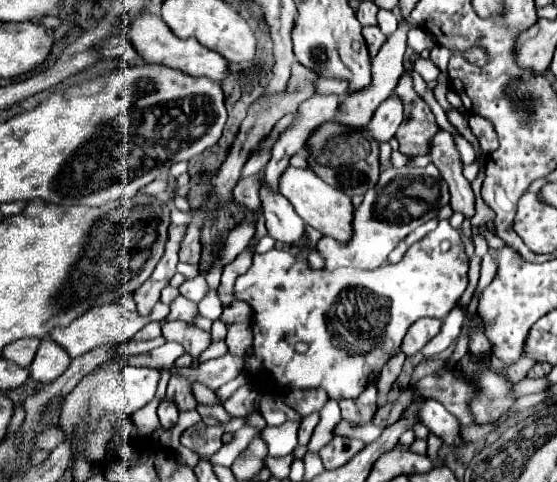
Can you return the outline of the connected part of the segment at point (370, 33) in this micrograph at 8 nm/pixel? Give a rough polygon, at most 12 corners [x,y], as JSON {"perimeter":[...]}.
{"perimeter":[[363,27],[363,37],[371,57],[387,37],[379,27]]}

